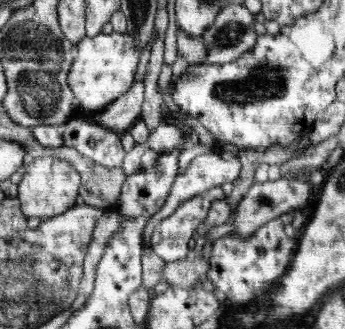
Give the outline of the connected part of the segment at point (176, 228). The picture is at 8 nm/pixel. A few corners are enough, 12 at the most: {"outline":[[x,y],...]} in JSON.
{"outline":[[219,185],[181,202],[149,243],[164,262],[185,260]]}

